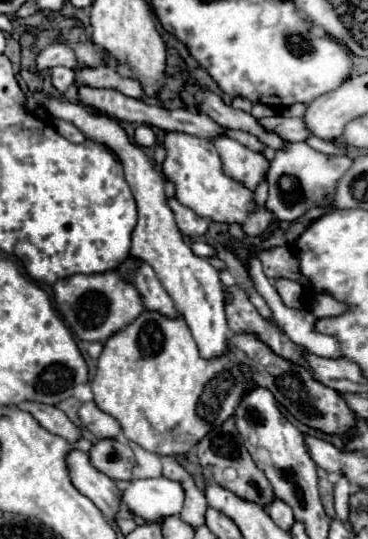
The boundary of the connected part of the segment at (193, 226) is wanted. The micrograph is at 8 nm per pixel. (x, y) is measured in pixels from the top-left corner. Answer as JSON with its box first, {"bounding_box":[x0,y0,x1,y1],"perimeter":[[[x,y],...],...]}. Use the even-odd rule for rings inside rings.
{"bounding_box":[167,198,207,238],"perimeter":[[[167,198],[167,206],[173,210],[175,214],[175,220],[177,220],[177,226],[183,234],[191,236],[191,238],[197,238],[201,234],[207,232],[207,218],[201,218],[197,216],[191,208],[183,206],[177,198]]]}

